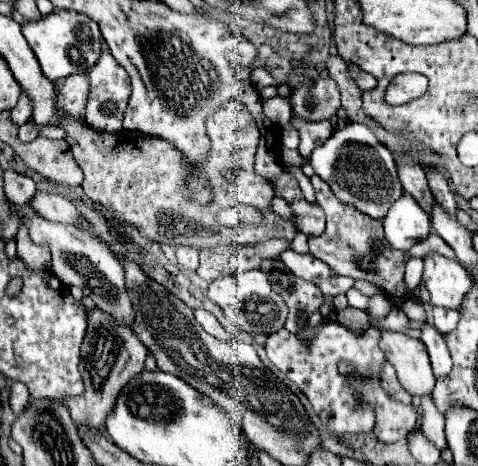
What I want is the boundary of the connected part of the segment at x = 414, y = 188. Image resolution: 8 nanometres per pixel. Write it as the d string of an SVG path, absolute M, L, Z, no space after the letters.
M399 158L399 160L395 160L395 164L397 164L399 180L401 180L405 192L411 194L427 214L431 214L435 198L429 190L427 176L425 176L423 168L415 160L407 160L407 158Z

